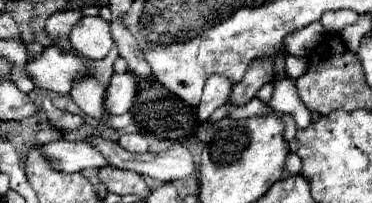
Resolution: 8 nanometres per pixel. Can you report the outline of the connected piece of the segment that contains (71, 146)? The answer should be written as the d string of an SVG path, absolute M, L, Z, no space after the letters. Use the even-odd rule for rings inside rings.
M58 139L40 145L40 151L44 157L48 157L50 165L56 171L62 173L76 173L88 167L104 167L108 165L102 157L102 153L88 145L86 141L68 141L68 139Z

